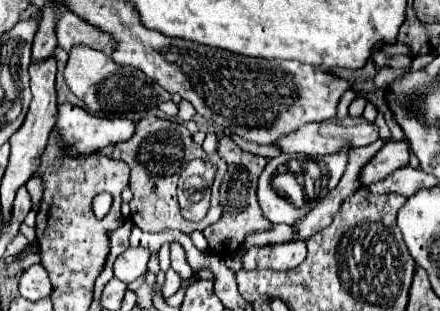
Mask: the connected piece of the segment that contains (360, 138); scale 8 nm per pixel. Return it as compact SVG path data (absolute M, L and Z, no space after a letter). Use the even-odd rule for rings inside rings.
M346 117L342 121L336 121L336 119L330 119L326 123L308 123L308 125L302 125L300 129L280 137L276 141L276 147L282 151L282 153L304 153L304 155L316 155L316 157L322 157L322 155L330 155L330 153L336 153L338 149L342 149L342 145L346 145L346 141L350 141L350 145L354 147L360 147L360 145L370 145L378 139L378 127L374 123L368 123L364 117Z

